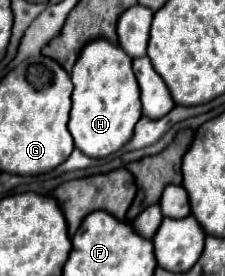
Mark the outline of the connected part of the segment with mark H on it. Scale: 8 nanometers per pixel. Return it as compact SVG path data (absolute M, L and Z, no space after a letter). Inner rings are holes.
M97 38L85 44L73 70L73 110L69 120L69 132L75 146L91 156L103 158L117 152L133 136L133 128L141 118L141 100L135 74L131 70L131 58L117 44L105 38Z

